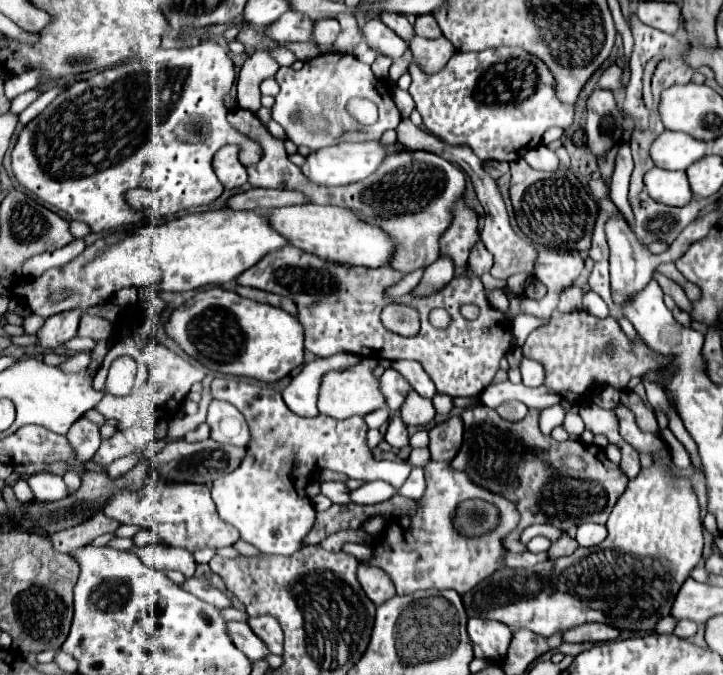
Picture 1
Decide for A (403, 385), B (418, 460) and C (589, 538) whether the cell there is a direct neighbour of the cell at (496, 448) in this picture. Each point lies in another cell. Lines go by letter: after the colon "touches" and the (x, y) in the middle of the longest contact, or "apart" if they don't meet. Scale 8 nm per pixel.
A: apart
B: apart
C: touches (592, 522)

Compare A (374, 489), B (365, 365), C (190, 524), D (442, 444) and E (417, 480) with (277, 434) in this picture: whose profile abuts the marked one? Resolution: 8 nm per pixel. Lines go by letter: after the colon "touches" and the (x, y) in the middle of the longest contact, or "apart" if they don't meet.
A: touches (383, 481)
B: touches (340, 419)
C: touches (220, 517)
D: apart
E: touches (405, 480)

